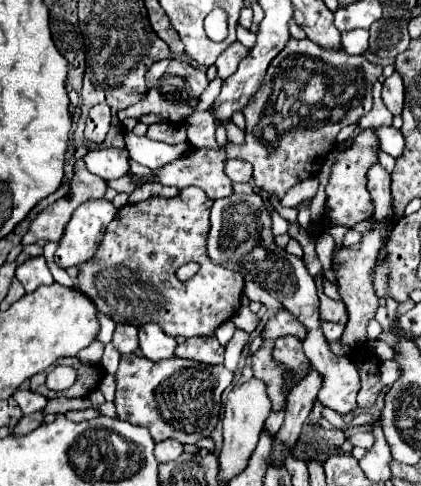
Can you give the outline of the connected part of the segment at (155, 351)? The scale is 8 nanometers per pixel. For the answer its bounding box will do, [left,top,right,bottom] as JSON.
[139,324,177,360]

